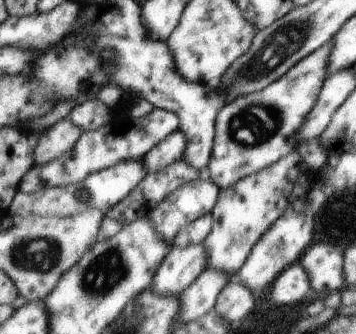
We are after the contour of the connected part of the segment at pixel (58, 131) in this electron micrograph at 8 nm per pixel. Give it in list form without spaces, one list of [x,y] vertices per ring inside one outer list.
[[[69,118],[60,120],[51,127],[44,135],[36,132],[29,134],[37,142],[35,147],[35,165],[44,165],[69,152],[82,137],[84,131],[76,127]]]

